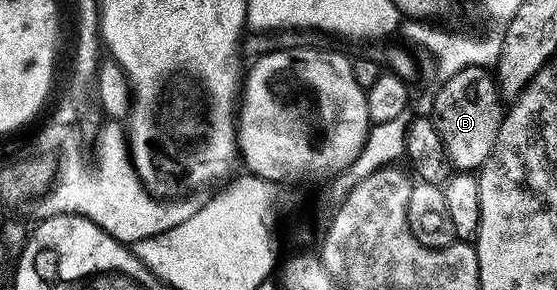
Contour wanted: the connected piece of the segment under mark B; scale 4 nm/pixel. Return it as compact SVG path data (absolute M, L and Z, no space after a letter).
M466 65L445 78L441 84L434 97L432 120L444 145L444 151L455 170L477 171L488 159L496 143L498 127L504 116L495 74L480 65Z

